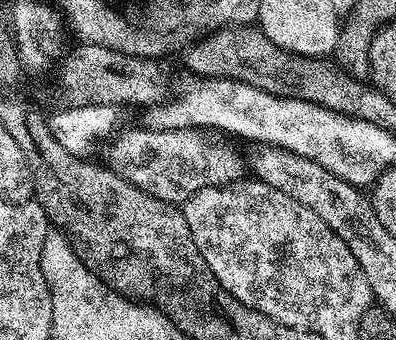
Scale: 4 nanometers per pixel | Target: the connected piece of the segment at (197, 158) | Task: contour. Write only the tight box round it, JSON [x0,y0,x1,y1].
[105,127,243,206]

